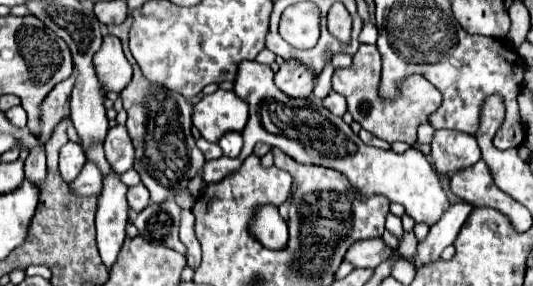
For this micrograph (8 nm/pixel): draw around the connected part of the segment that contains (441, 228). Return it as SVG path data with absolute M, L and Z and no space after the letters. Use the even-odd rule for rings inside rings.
M457 203L457 205L451 205L445 215L429 229L429 235L419 241L417 245L417 253L413 255L413 265L415 269L419 267L425 267L429 263L435 263L441 259L441 253L445 247L453 245L455 237L459 235L459 229L461 225L465 223L465 219L469 217L471 213L471 205L469 203Z

